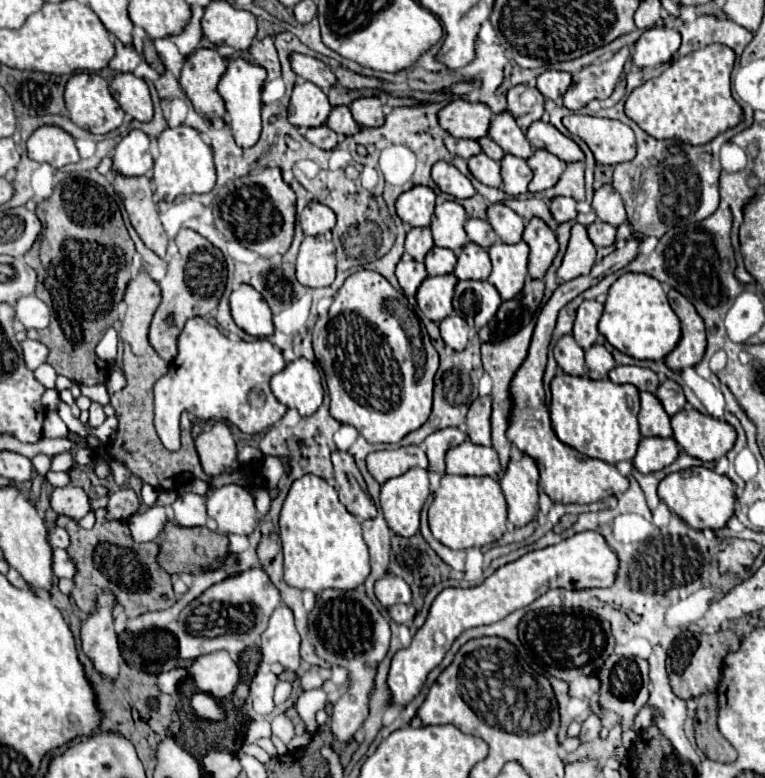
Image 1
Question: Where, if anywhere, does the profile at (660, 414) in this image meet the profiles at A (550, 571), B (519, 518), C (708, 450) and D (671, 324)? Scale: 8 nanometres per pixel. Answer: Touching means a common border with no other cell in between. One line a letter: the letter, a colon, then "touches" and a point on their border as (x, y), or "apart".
A: apart
B: apart
C: touches (671, 427)
D: apart

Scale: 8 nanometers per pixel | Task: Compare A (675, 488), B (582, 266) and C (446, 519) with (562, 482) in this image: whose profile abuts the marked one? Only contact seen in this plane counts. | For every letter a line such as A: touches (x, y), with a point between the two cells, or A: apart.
A: apart
B: touches (580, 275)
C: apart

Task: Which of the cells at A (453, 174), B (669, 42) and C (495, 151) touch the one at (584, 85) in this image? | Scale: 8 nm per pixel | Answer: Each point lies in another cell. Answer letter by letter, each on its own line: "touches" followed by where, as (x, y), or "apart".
A: apart
B: touches (631, 53)
C: apart

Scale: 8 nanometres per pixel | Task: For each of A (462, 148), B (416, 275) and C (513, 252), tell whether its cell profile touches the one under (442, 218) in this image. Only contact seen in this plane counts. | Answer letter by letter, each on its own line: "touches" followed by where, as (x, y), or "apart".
A: apart
B: apart
C: apart

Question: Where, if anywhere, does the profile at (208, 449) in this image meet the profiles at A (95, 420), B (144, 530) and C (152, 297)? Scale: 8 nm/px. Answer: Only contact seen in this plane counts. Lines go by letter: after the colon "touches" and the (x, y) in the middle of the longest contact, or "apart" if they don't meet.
A: apart
B: apart
C: touches (199, 458)

